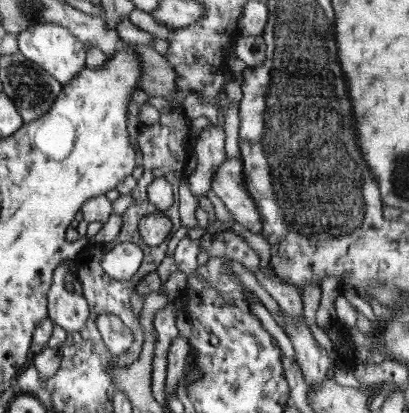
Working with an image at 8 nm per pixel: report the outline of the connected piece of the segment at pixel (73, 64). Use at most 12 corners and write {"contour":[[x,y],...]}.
{"contour":[[31,22],[20,52],[70,83],[85,65],[78,37],[55,22]]}

